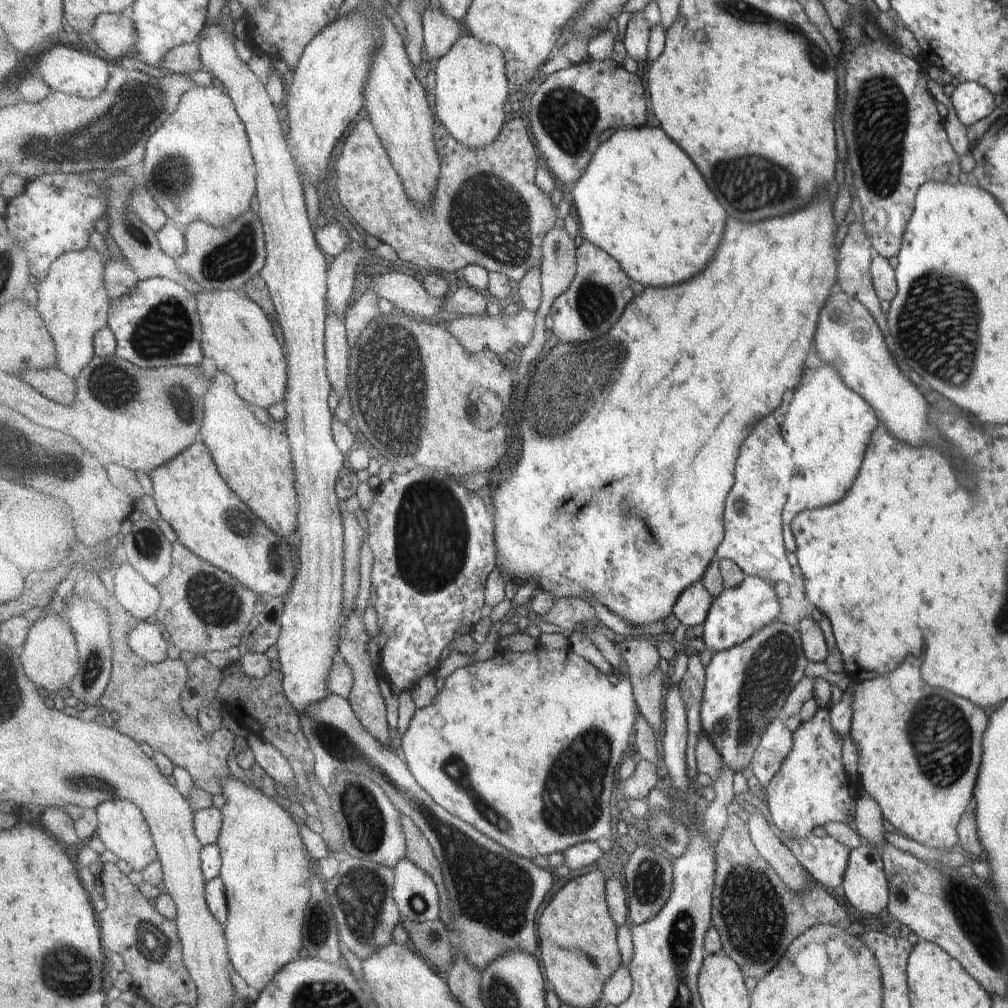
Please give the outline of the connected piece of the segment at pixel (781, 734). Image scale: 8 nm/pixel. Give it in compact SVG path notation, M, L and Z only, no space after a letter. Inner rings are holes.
M780 718L775 719L763 732L751 763L755 786L765 787L791 747L792 734L783 726Z

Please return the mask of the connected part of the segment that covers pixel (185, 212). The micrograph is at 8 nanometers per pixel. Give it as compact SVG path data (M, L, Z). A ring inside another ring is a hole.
M213 82L210 87L195 87L183 95L179 108L167 119L146 144L142 164L144 187L150 192L171 222L181 229L195 221L205 221L222 229L251 210L251 200L257 191L256 162L251 150L250 137L239 116L234 100Z

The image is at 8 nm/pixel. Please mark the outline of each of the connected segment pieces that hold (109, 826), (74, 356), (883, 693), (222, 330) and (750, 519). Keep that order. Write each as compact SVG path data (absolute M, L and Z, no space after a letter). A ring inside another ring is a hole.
M115 799L102 802L96 808L97 832L108 850L125 860L132 870L142 872L155 859L158 858L158 848L154 841L154 833L150 824L138 805L127 799Z
M93 246L82 251L71 251L62 254L50 268L43 282L36 285L38 302L36 308L46 320L47 328L54 337L58 350L58 368L75 380L83 369L97 356L94 347L96 332L108 326L111 298L106 289L106 258Z
M915 651L905 655L903 662L893 671L880 677L872 677L852 686L852 695L848 707L851 709L850 729L848 732L851 742L857 751L857 772L861 786L867 794L877 803L880 808L882 818L886 818L895 829L903 832L906 837L927 846L927 848L936 848L941 854L957 849L958 836L956 831L957 823L960 816L967 810L967 802L971 800L971 792L973 792L973 784L975 784L975 772L979 766L979 740L983 734L983 728L987 724L987 718L983 714L981 708L977 708L975 704L971 704L969 700L963 700L959 696L953 696L949 692L945 692L942 688L932 687L923 682L919 672L919 664L921 660L915 658Z
M234 290L201 291L195 294L202 320L202 346L207 358L214 360L217 370L226 372L235 380L236 391L243 400L269 408L285 400L288 392L288 356L281 342L275 338L270 316L243 292Z
M767 416L755 424L755 432L747 438L740 452L735 486L726 500L726 537L719 545L717 558L731 559L748 575L771 584L783 580L790 586L791 568L781 542L781 506L790 477L785 460L789 460L789 448L779 434L777 422Z

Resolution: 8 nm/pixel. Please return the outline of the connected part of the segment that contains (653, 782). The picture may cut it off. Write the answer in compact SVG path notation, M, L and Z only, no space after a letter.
M641 759L636 766L636 771L627 782L620 784L619 790L623 792L624 800L637 799L642 801L648 798L657 784L659 784L657 768L648 760Z

